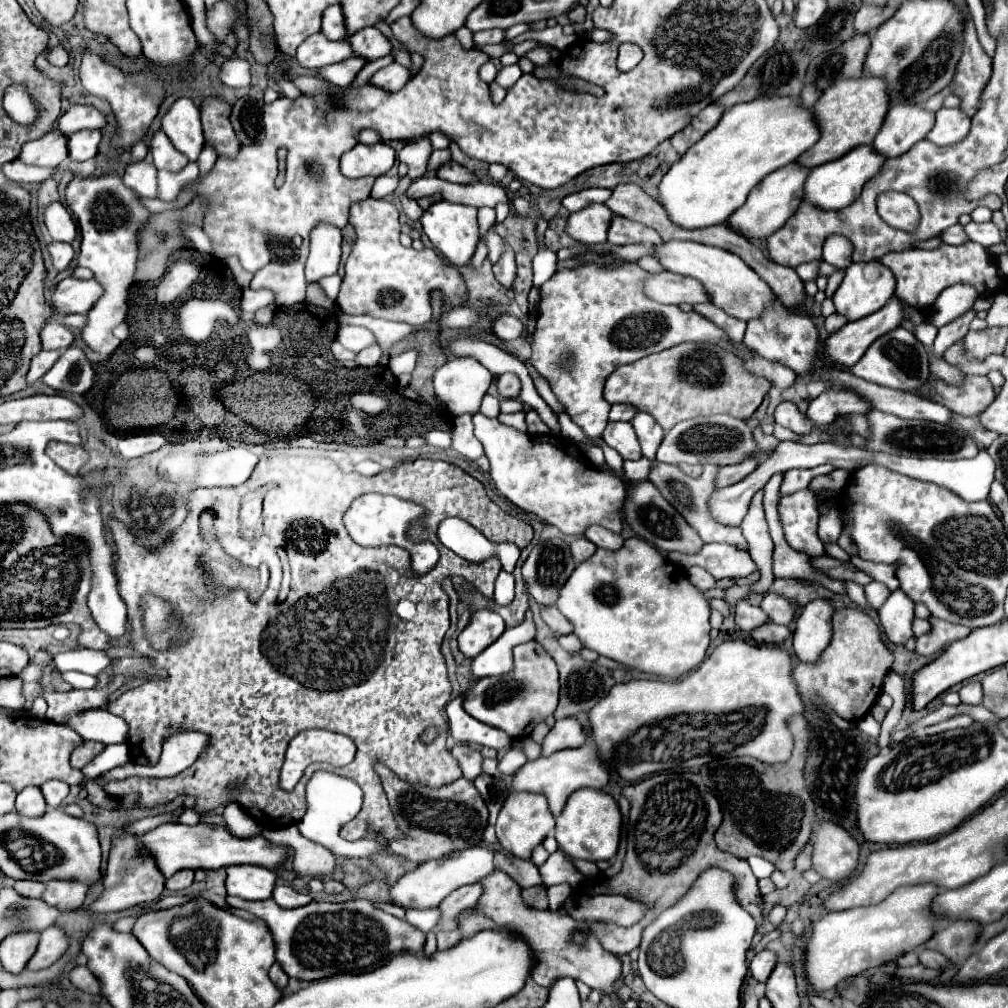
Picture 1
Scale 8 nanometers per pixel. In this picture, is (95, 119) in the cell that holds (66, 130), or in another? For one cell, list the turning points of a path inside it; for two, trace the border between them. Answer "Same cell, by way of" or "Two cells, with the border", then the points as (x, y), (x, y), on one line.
Same cell, by way of (80, 121)

